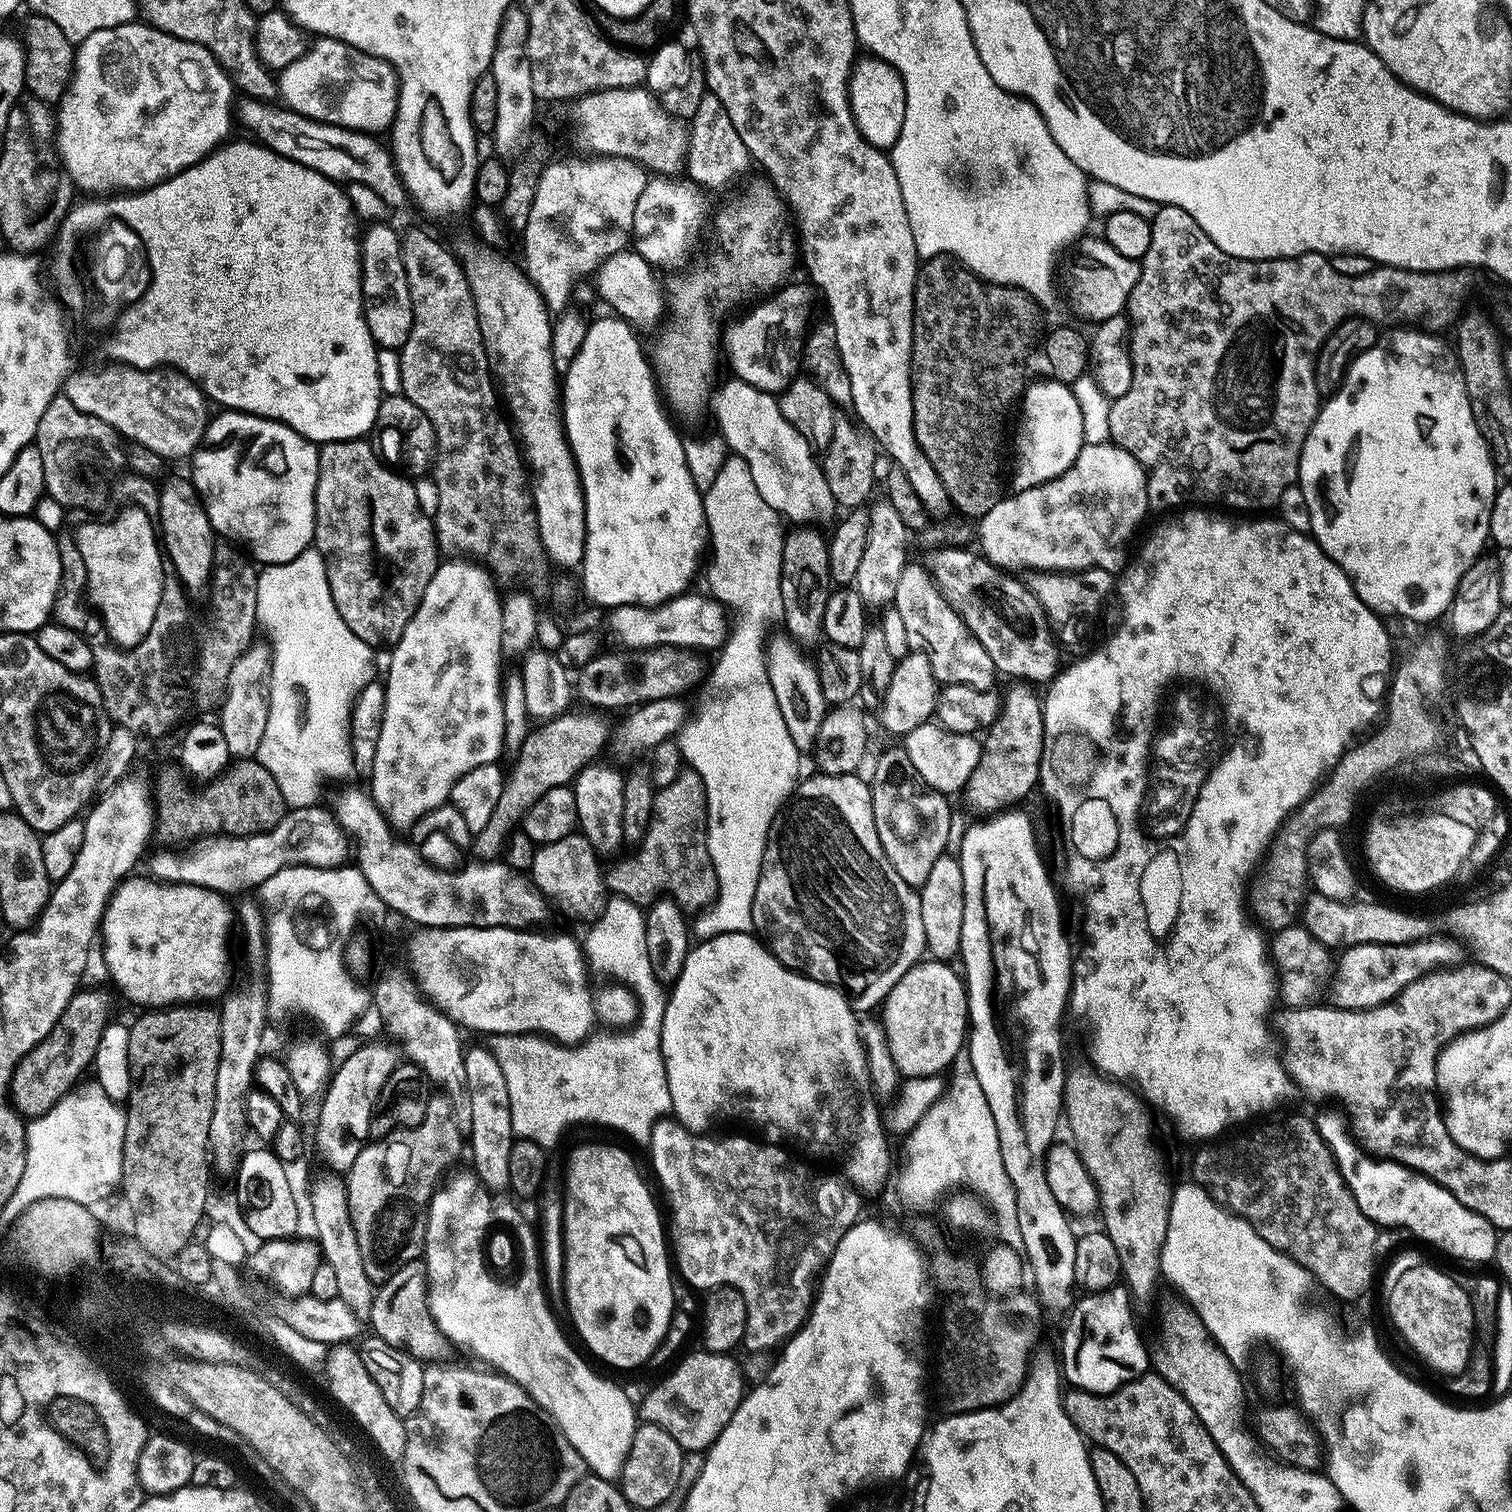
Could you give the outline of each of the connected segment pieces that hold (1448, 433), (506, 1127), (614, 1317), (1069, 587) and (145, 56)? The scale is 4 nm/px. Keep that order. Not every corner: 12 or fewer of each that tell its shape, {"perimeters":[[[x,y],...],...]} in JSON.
{"perimeters":[[[1396,326],[1300,455],[1311,537],[1436,620],[1498,469],[1460,361]],[[491,1047],[464,1054],[470,1152],[489,1189],[508,1188],[510,1094]],[[580,1144],[564,1285],[584,1348],[647,1365],[677,1311],[636,1160]],[[1101,568],[1028,570],[1052,635],[1065,649],[1089,632],[1116,586]],[[147,22],[78,45],[77,189],[153,188],[229,139],[234,80]]]}

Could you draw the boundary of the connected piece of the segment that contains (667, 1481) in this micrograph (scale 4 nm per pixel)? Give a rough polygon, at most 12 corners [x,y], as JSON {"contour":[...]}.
{"contour":[[656,1424],[633,1431],[618,1477],[633,1509],[673,1499],[685,1451]]}

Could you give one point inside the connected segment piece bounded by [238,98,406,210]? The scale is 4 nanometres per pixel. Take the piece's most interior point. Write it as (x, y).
(338, 153)

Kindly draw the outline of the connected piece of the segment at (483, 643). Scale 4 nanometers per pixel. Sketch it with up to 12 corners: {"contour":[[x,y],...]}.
{"contour":[[437,568],[391,649],[372,800],[415,825],[505,755],[502,596]]}

